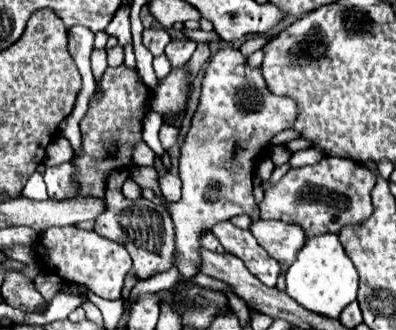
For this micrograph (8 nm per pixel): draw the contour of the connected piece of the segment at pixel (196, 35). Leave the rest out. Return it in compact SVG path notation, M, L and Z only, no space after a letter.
M185 30L185 34L195 40L195 42L219 42L219 36L215 36L215 30L213 32L203 32L203 30Z

